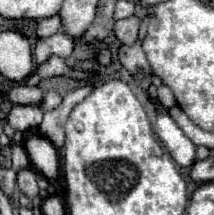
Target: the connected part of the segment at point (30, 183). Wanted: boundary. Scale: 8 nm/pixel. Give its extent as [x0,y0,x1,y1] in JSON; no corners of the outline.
[17,169,39,199]

